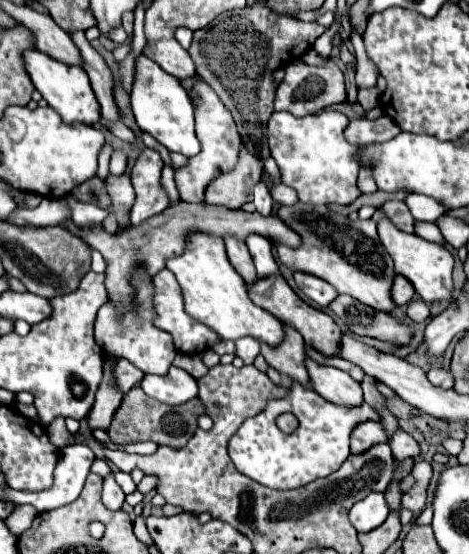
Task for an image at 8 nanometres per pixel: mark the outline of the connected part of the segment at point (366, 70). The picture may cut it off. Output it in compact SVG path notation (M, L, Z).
M351 34L351 42L353 42L353 48L355 48L355 56L357 56L357 74L355 74L355 80L357 80L357 88L371 88L377 84L377 78L379 78L379 68L367 58L365 54L365 46L363 46L363 38L359 34Z

